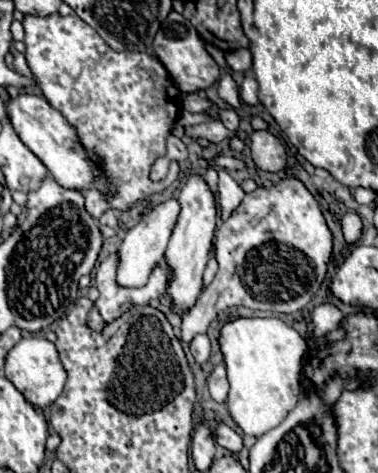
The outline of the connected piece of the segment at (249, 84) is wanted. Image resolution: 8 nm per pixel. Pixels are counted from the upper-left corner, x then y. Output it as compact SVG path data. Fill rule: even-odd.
M251 74L245 76L243 84L241 84L241 100L249 106L255 106L259 100L257 100L257 82Z

